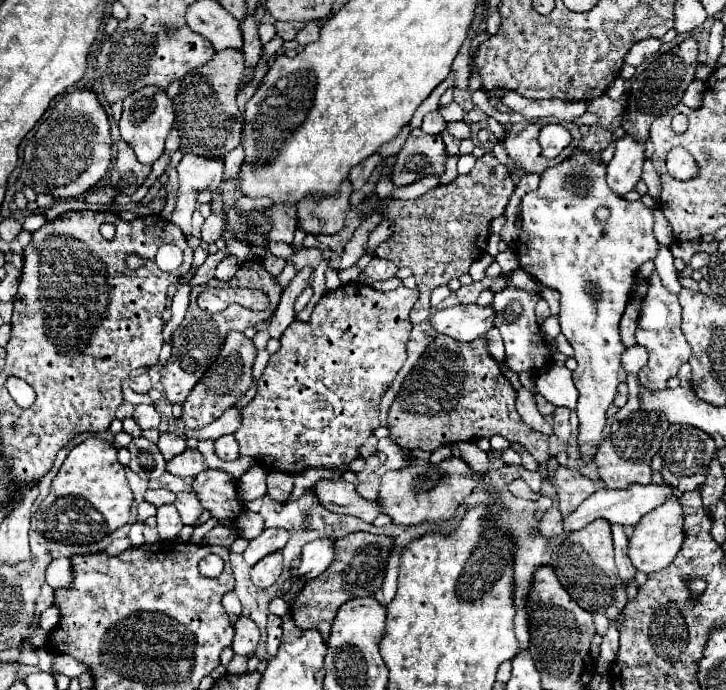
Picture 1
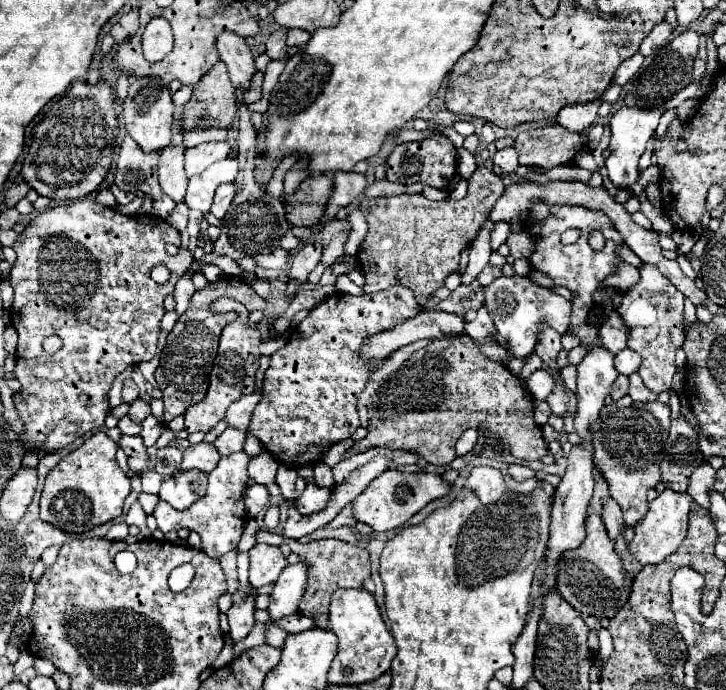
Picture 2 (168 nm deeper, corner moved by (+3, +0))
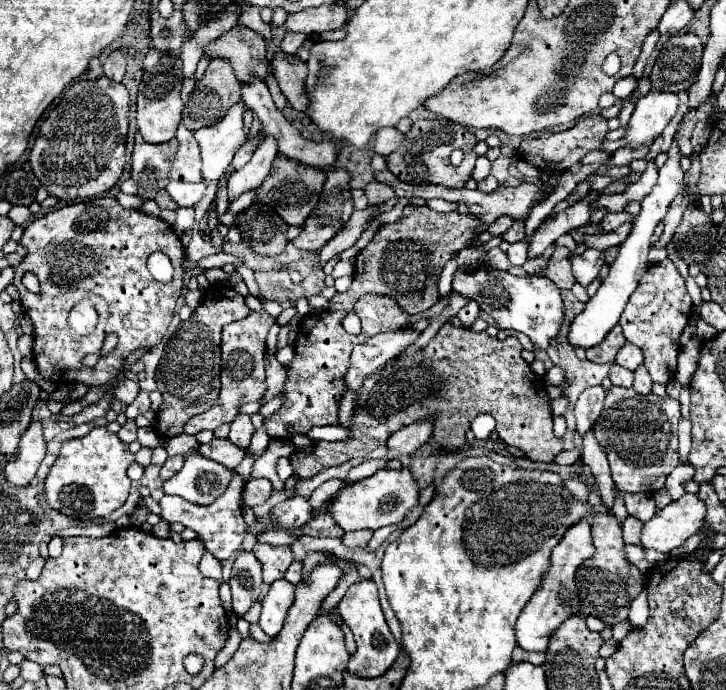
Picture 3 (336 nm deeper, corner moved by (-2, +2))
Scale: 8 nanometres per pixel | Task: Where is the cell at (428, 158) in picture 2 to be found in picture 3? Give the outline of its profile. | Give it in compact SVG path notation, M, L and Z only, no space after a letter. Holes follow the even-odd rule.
M442 118L436 122L430 122L430 126L426 126L424 122L414 122L412 128L406 132L406 138L398 146L398 150L394 150L392 154L386 156L386 164L394 176L398 176L400 180L410 182L410 184L442 184L448 188L464 188L464 184L472 176L474 162L478 158L478 154L474 152L476 144L478 144L478 138L466 126L460 126L456 122L448 122ZM456 148L460 148L464 152L464 158L458 166L452 166L450 154Z

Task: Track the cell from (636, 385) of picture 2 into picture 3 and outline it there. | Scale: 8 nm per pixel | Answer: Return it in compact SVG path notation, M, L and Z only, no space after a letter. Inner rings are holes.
M638 366L634 370L634 386L632 388L636 392L642 392L642 394L646 394L646 392L652 390L652 380L650 380L650 374L648 374L646 366Z

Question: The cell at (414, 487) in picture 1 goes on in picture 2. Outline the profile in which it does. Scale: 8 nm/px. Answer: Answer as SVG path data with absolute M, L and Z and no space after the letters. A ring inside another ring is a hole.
M385 470L381 476L377 476L359 498L353 502L353 514L357 522L369 524L375 532L387 532L403 526L413 514L417 514L421 508L425 508L429 502L443 498L451 492L451 484L441 476L433 472L399 472L399 470Z

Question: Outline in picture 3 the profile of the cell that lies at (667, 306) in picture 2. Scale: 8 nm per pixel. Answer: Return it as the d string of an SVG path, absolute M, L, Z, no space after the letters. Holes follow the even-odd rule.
M662 260L648 266L646 274L640 278L638 288L630 296L626 310L620 316L620 326L624 338L636 344L644 352L644 366L648 368L654 382L666 384L674 378L676 356L680 350L680 334L692 316L692 302L686 292L684 278L678 274L672 260Z

